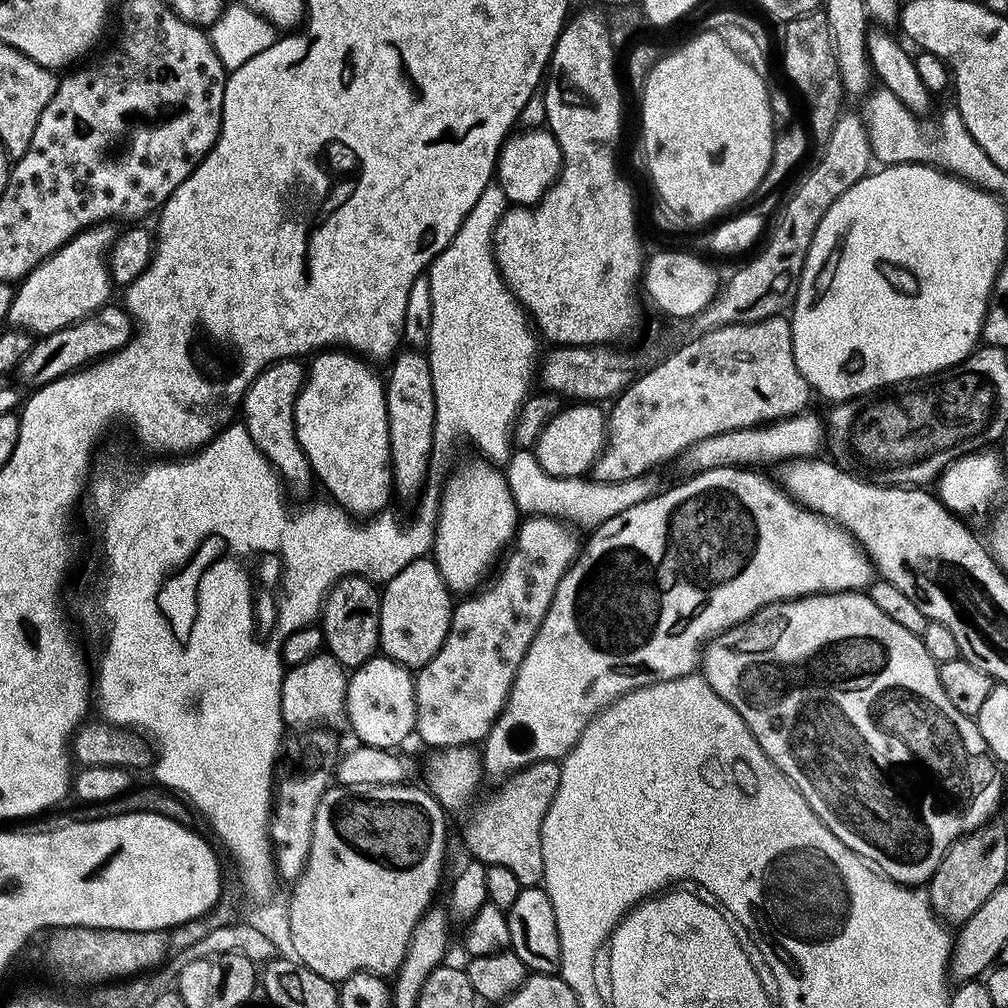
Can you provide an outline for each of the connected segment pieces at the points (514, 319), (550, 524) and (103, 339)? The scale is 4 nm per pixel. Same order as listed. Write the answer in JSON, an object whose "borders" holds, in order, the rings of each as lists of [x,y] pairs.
{"borders":[[[[499,183],[488,184],[458,234],[426,269],[432,303],[426,355],[436,399],[435,447],[448,448],[461,436],[492,462],[504,462],[510,455],[512,423],[538,368],[537,333],[500,275],[492,250],[496,221],[508,207]]],[[[531,515],[524,521],[514,547],[507,553],[509,556],[505,558],[504,565],[503,560],[499,565],[500,573],[498,568],[495,575],[487,581],[488,589],[486,584],[483,590],[461,599],[464,601],[455,605],[444,645],[438,650],[438,654],[434,654],[434,658],[430,658],[428,664],[415,673],[415,735],[421,736],[429,744],[429,749],[476,746],[488,739],[488,731],[504,709],[516,672],[545,618],[558,582],[578,555],[578,544],[566,540],[567,527],[561,521],[544,515]]],[[[107,304],[85,319],[45,335],[33,343],[32,349],[24,355],[24,361],[19,366],[19,383],[29,384],[29,389],[35,390],[71,371],[81,369],[101,356],[112,355],[127,345],[131,340],[134,324],[127,311],[121,305],[118,306]]]]}

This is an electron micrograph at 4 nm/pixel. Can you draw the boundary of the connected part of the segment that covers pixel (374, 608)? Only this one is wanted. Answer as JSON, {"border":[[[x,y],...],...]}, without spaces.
{"border":[[[364,574],[347,575],[328,589],[322,605],[322,631],[327,651],[345,669],[355,670],[377,655],[380,647],[380,593]]]}

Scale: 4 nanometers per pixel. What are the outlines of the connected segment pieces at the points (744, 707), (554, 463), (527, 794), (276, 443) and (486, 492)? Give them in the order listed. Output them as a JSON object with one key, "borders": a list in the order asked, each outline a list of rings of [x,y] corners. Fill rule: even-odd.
{"borders":[[[[860,590],[826,592],[802,596],[799,600],[779,600],[776,604],[767,604],[743,623],[735,624],[708,640],[702,652],[702,675],[710,687],[744,719],[758,746],[762,746],[764,753],[772,759],[772,765],[800,791],[810,810],[818,814],[820,821],[847,848],[879,869],[887,879],[905,886],[920,886],[920,883],[923,885],[931,881],[936,867],[954,840],[977,831],[981,827],[980,823],[996,807],[1001,807],[1001,785],[996,782],[997,765],[975,719],[962,714],[952,705],[950,698],[946,698],[938,664],[927,652],[923,639],[901,621],[899,624],[894,617],[887,616],[870,597],[864,595],[868,594]]],[[[572,402],[569,408],[561,410],[557,416],[548,420],[548,425],[540,432],[540,437],[534,445],[534,453],[537,461],[541,464],[546,474],[564,477],[583,477],[591,469],[592,465],[599,460],[601,452],[606,447],[606,412],[603,407],[592,402]]],[[[543,760],[531,764],[528,768],[521,768],[519,772],[509,775],[508,780],[489,800],[484,800],[468,816],[464,824],[464,844],[468,847],[468,856],[480,860],[485,865],[506,866],[506,870],[514,870],[514,878],[525,888],[535,888],[543,881],[544,863],[542,862],[542,822],[552,805],[554,794],[558,790],[560,781],[560,764]]],[[[299,359],[279,360],[262,369],[258,378],[246,390],[242,401],[242,423],[258,450],[276,469],[276,475],[286,485],[287,491],[296,496],[304,496],[314,485],[312,467],[296,437],[294,406],[304,385],[306,368]],[[289,488],[289,489],[288,489]]],[[[484,458],[475,459],[468,460],[453,470],[452,477],[444,484],[444,493],[440,496],[440,502],[438,501],[439,516],[436,519],[434,559],[442,578],[449,589],[456,594],[459,592],[468,594],[479,589],[482,581],[493,571],[497,563],[496,551],[504,547],[507,549],[518,532],[518,519],[516,520],[518,500],[514,495],[513,485],[508,484],[505,473],[495,463]]]]}

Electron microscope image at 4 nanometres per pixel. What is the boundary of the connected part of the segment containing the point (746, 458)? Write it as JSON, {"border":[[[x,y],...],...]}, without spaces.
{"border":[[[803,412],[797,416],[789,416],[786,419],[774,420],[766,424],[758,424],[755,428],[739,428],[738,430],[730,430],[722,434],[714,434],[710,438],[702,438],[698,442],[694,442],[684,452],[680,453],[678,463],[684,471],[685,477],[697,476],[699,472],[706,470],[714,470],[715,468],[735,468],[737,466],[760,466],[756,464],[768,464],[773,462],[781,462],[791,460],[793,458],[813,457],[819,452],[819,448],[823,447],[826,440],[826,424],[811,412]]]}

